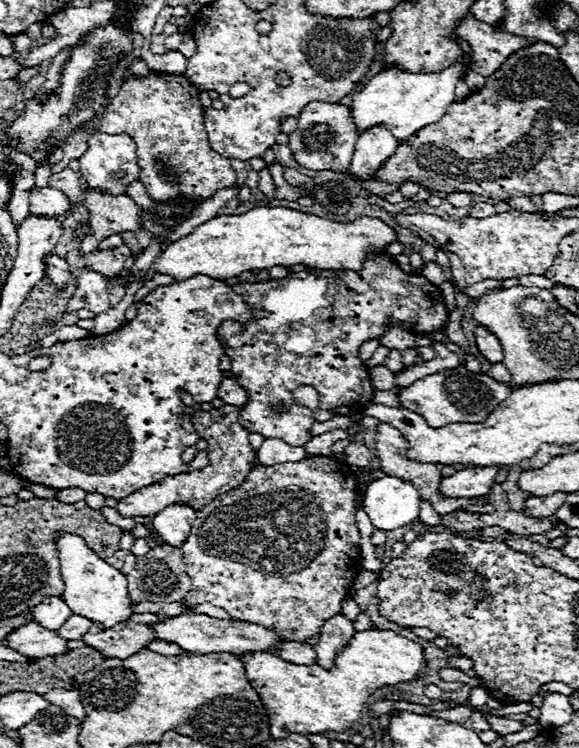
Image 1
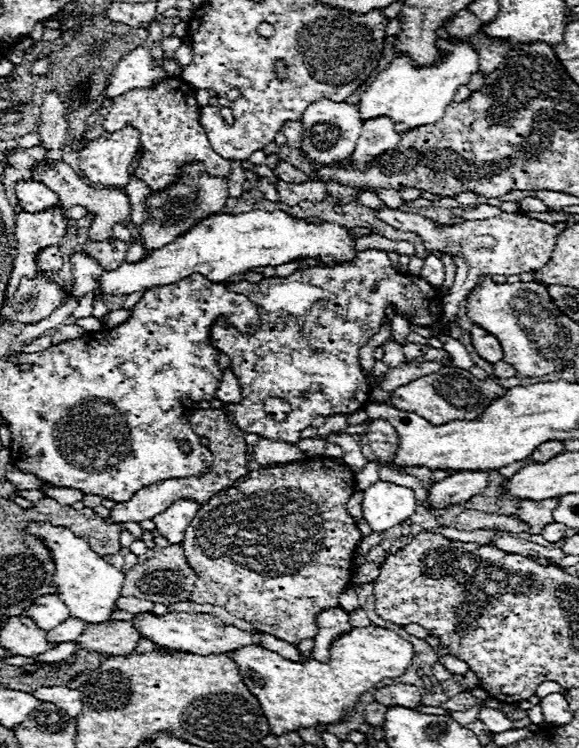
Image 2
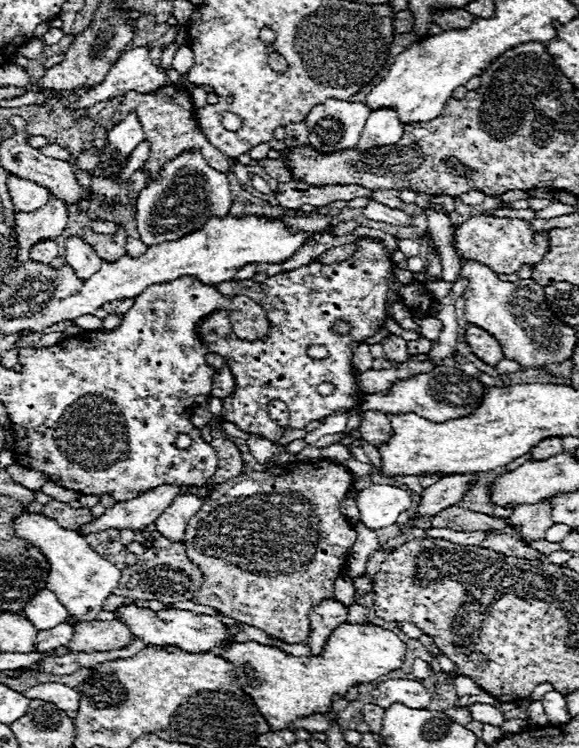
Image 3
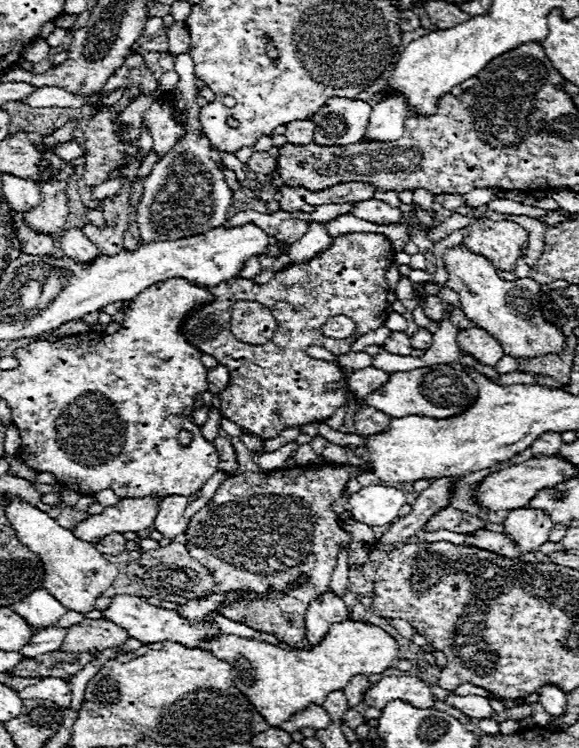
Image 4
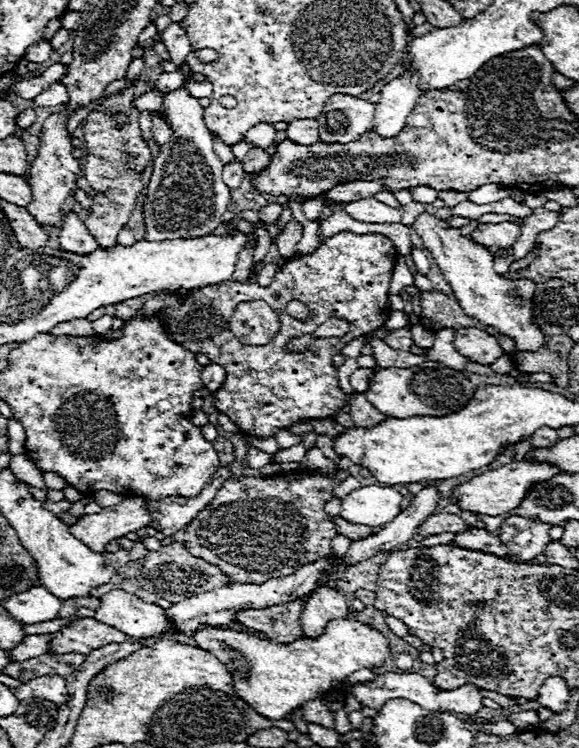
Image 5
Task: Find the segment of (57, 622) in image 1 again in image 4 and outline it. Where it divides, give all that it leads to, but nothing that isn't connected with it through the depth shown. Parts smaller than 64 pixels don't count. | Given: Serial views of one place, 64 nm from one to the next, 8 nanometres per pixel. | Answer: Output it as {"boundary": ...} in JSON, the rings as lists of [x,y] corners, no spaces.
{"boundary":[[[38,588],[18,604],[10,604],[10,610],[22,616],[30,626],[52,626],[68,612],[46,588]]]}

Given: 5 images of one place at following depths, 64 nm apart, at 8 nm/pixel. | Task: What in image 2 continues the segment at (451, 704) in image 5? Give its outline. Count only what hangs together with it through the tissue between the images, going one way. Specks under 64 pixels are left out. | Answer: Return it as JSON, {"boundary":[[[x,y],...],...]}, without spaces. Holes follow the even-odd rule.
{"boundary":[[[392,684],[392,686],[378,688],[374,692],[376,702],[380,702],[384,706],[406,706],[406,708],[420,706],[422,696],[424,696],[424,692],[412,684]],[[482,706],[480,712],[478,712],[478,720],[484,722],[490,732],[506,732],[506,730],[512,730],[512,722],[504,716],[502,710],[494,710],[494,708]]]}

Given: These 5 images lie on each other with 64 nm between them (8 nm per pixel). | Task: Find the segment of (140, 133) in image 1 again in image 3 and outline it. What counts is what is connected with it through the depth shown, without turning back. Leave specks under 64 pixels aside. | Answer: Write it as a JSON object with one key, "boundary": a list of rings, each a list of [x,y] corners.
{"boundary":[[[162,86],[156,92],[150,94],[140,94],[140,92],[126,92],[120,100],[118,110],[114,112],[114,118],[110,120],[110,126],[118,124],[130,110],[136,110],[142,122],[142,130],[144,130],[144,138],[150,142],[150,158],[146,160],[146,170],[150,174],[150,178],[154,178],[158,174],[158,170],[172,160],[174,156],[178,156],[182,150],[186,148],[198,148],[204,158],[208,160],[208,164],[218,170],[218,172],[228,172],[228,158],[222,156],[222,152],[218,152],[218,148],[214,148],[206,136],[202,134],[202,130],[198,128],[196,120],[194,120],[194,104],[190,94],[180,88],[180,86]]]}

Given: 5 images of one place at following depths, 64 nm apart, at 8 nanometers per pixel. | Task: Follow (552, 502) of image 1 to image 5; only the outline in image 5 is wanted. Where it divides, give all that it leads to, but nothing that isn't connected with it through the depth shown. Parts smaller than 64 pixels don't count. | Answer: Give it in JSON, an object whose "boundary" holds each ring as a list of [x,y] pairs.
{"boundary":[[[522,516],[506,518],[500,526],[500,540],[510,552],[506,558],[514,562],[530,562],[534,556],[542,554],[550,542],[548,530],[550,524],[538,520],[528,520]]]}

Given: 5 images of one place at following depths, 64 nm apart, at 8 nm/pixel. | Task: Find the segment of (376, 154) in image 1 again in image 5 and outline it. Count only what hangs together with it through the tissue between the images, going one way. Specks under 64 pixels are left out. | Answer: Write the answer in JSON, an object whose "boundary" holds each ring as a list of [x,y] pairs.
{"boundary":[[[408,70],[400,74],[382,88],[380,96],[372,128],[382,136],[396,136],[404,128],[406,116],[414,110],[422,96],[418,72]]]}

